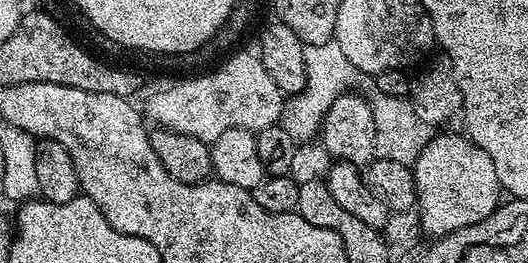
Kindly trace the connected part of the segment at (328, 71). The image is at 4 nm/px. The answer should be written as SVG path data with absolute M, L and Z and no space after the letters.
M334 40L319 45L306 46L306 85L299 93L285 98L280 123L295 143L309 142L322 127L322 120L333 101L342 93L357 90L360 74L340 51L340 43Z

